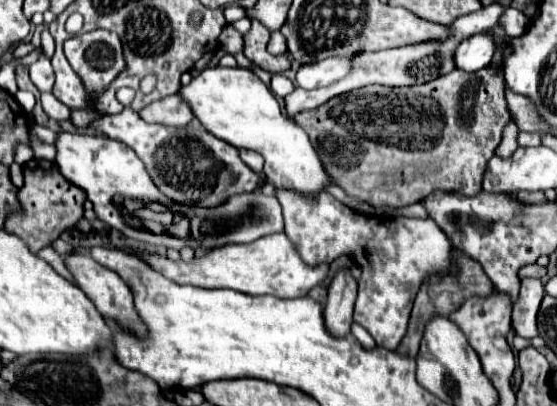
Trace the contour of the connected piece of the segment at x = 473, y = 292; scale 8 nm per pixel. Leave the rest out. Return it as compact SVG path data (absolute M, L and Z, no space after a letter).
M453 252L453 258L455 262L459 264L459 276L433 276L429 278L427 282L423 282L417 298L415 298L415 304L413 304L413 312L411 312L411 320L409 320L409 330L405 334L405 338L401 340L397 352L401 356L411 356L415 358L417 356L417 350L419 350L419 342L423 338L423 332L425 332L425 326L427 322L431 320L431 316L449 316L453 310L457 310L457 306L463 304L463 300L467 300L469 296L477 296L477 294L489 294L493 290L493 284L491 280L487 280L487 274L483 272L483 268L463 256L461 252Z

